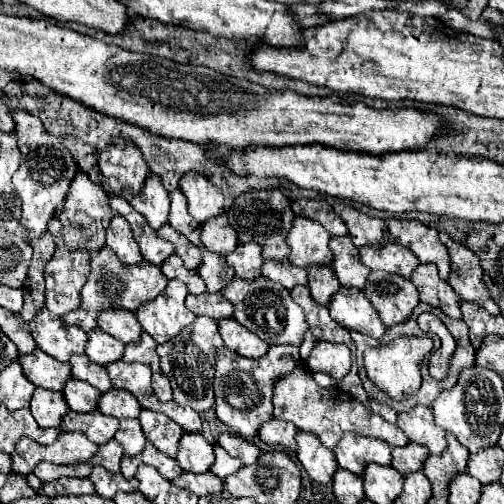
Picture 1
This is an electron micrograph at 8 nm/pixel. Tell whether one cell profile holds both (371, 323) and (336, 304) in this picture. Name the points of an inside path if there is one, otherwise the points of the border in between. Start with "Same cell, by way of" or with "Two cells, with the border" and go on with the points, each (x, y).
Same cell, by way of (355, 316)

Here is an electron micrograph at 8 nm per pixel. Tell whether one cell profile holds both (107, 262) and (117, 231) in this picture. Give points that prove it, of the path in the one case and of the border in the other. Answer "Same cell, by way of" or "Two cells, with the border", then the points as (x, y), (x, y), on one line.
Two cells, with the border (106, 245), (109, 246), (115, 252), (115, 255), (118, 256), (118, 258), (124, 264), (138, 265), (141, 264), (143, 260)

